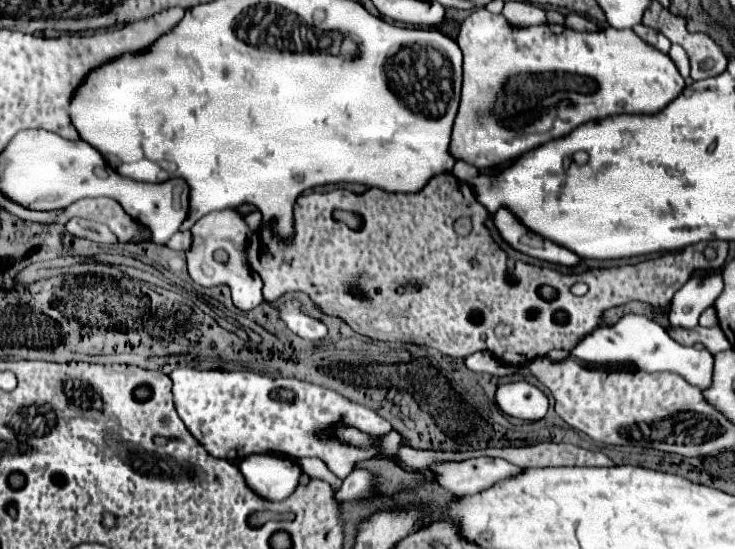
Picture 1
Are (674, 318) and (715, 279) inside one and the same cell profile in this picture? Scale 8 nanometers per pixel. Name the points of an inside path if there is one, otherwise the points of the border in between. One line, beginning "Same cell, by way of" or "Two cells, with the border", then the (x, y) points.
Same cell, by way of (689, 319)

